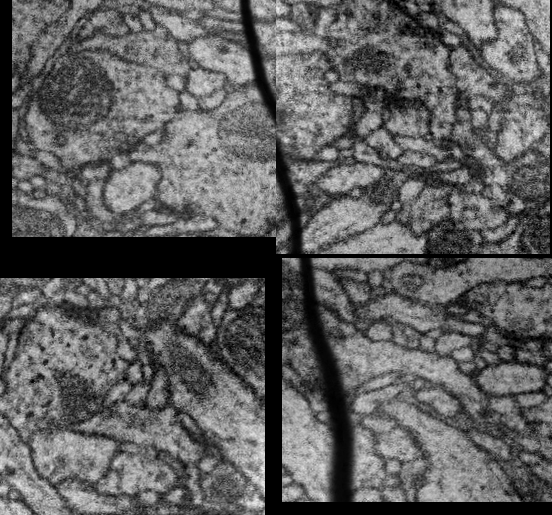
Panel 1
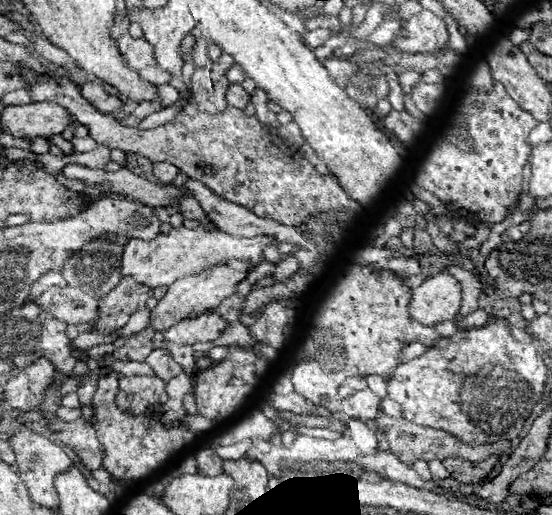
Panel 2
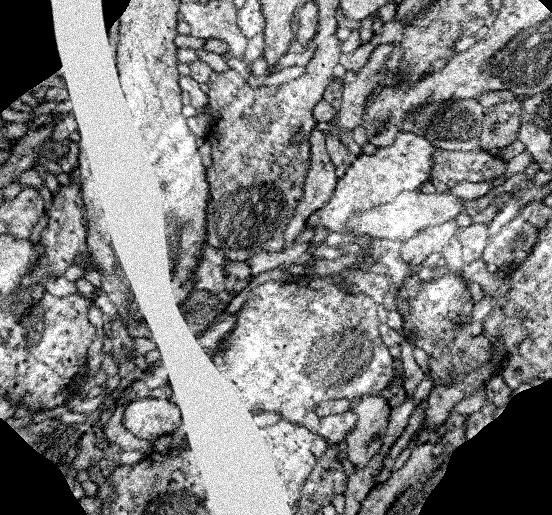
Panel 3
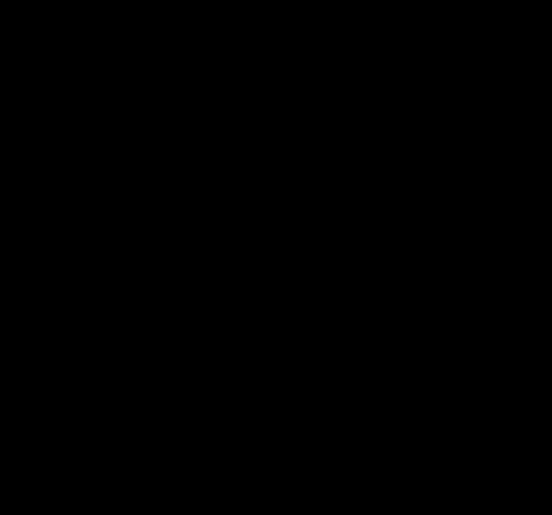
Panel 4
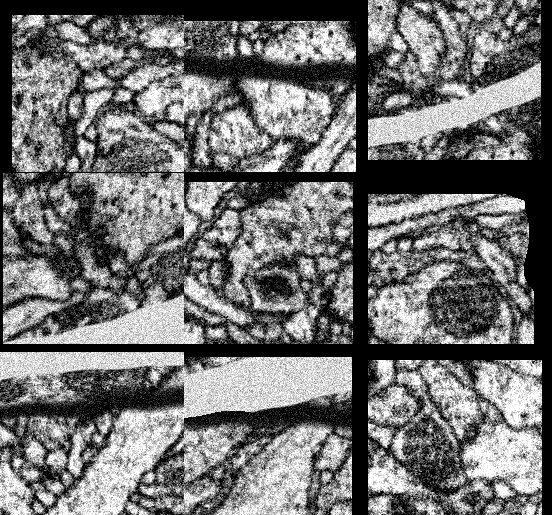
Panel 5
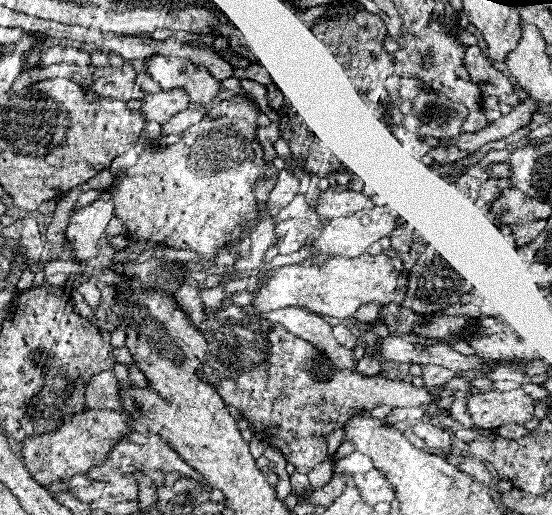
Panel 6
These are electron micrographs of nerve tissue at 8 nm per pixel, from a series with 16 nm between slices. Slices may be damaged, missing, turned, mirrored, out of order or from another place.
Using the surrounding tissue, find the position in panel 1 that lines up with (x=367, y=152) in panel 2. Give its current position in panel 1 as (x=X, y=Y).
(x=224, y=421)

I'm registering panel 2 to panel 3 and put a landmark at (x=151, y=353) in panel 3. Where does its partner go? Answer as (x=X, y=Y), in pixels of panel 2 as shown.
(x=394, y=240)

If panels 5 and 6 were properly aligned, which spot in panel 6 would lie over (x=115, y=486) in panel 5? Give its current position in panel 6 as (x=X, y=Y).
(x=248, y=504)

